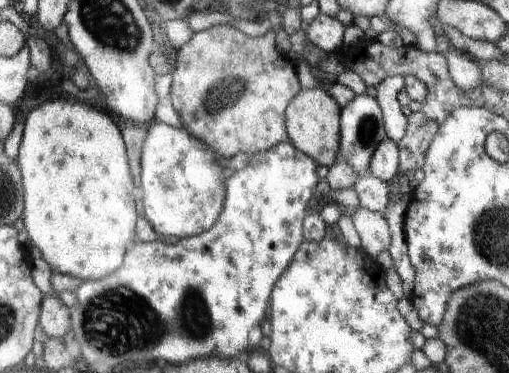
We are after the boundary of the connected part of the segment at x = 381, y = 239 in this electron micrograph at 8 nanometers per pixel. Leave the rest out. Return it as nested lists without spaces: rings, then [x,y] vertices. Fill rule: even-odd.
[[[358,207],[350,215],[361,239],[360,249],[364,253],[375,259],[391,246],[391,231],[383,214]]]

